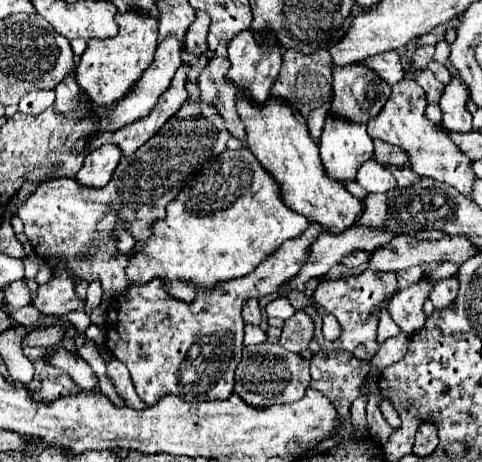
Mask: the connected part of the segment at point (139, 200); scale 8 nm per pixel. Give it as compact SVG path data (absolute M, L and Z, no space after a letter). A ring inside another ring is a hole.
M186 100L180 110L170 118L160 132L156 132L146 144L140 146L138 152L124 156L120 164L116 166L108 186L104 188L88 188L80 186L74 178L54 178L50 182L40 184L26 200L26 204L20 206L18 218L24 222L24 234L28 236L28 242L32 244L36 256L46 262L52 268L52 278L44 286L38 288L38 296L32 300L36 310L42 314L56 314L64 316L68 312L84 310L86 302L78 298L76 294L76 282L100 282L102 290L118 296L126 290L126 266L130 264L130 258L134 258L136 252L144 248L148 238L152 236L154 224L164 218L166 206L172 202L172 198L180 192L180 188L202 168L202 164L214 160L226 150L226 142L230 140L230 132L226 130L226 122L218 108L214 104L208 104L204 100ZM116 224L128 232L136 244L136 252L122 252L118 254L118 234Z

